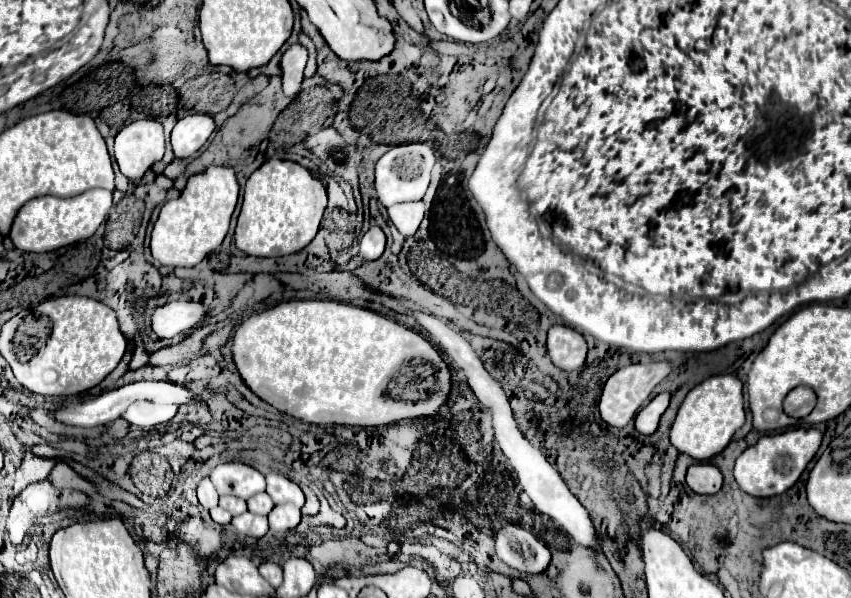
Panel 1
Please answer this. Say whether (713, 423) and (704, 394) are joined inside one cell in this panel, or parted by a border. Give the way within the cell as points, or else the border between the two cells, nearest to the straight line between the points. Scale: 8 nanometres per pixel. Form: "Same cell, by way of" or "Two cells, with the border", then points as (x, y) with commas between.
Same cell, by way of (706, 409)

